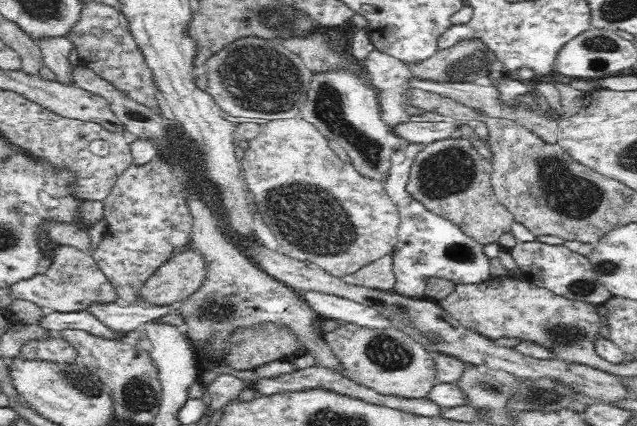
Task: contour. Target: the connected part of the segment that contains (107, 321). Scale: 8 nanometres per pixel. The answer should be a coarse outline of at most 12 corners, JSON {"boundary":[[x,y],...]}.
{"boundary":[[92,304],[87,311],[128,341],[148,321],[166,318],[170,306]]}

